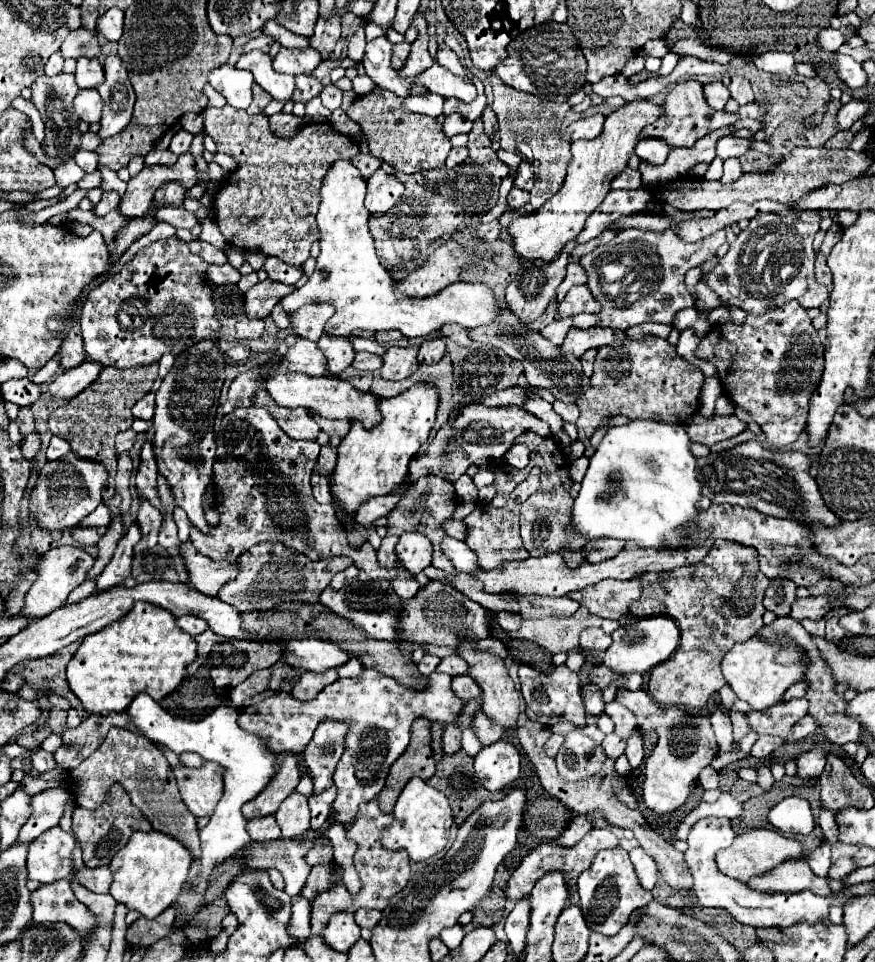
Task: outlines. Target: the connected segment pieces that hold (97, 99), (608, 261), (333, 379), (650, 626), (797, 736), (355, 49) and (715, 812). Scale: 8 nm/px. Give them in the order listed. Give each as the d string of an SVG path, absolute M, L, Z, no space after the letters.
M79 90L79 94L75 96L73 110L87 124L99 122L101 108L103 108L103 100L97 90Z
M633 228L619 232L609 244L581 256L579 264L587 272L587 286L601 304L601 310L595 314L599 318L597 326L625 330L643 322L671 324L675 312L693 306L693 298L685 288L687 270L711 260L723 242L725 230L717 230L709 238L689 244L681 242L671 230L657 234Z
M275 372L267 378L269 394L279 406L285 408L299 408L305 406L313 410L315 414L321 414L325 418L337 418L337 420L361 420L365 426L373 426L381 420L381 414L377 410L377 398L373 394L365 394L355 390L349 382L339 380L337 376L305 376L297 372Z
M667 616L639 618L635 622L619 626L611 636L613 644L605 650L603 664L615 674L631 674L631 672L645 674L649 672L649 664L665 662L665 658L669 658L679 646L679 628Z
M805 716L803 720L799 720L793 728L791 728L791 732L789 732L789 738L785 738L785 744L793 744L793 742L799 742L799 740L803 740L803 738L807 738L811 732L815 732L819 726L817 726L817 722L813 722L813 718L809 718L809 716Z
M363 18L357 32L355 32L355 34L351 36L351 40L347 42L347 56L349 56L351 60L355 60L355 62L359 62L359 60L363 58L363 50L365 50L365 44L367 44L365 27L368 22L368 18Z
M721 792L719 800L713 804L701 802L678 827L675 840L686 841L689 831L697 820L701 820L703 816L725 816L725 818L737 818L741 814L741 804L729 794L729 792Z

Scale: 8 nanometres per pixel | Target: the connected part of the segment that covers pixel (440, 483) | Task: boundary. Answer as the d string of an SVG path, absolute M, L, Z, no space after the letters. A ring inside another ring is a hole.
M423 476L423 478L419 478L417 482L403 482L403 484L399 484L399 486L393 490L393 494L401 494L401 500L399 500L397 506L387 514L387 530L389 530L389 534L401 536L401 534L407 532L407 530L419 528L419 530L433 542L433 546L435 546L435 548L433 548L433 566L437 566L437 568L441 568L441 570L445 570L445 572L449 572L449 574L455 574L453 564L443 556L443 552L441 552L441 548L439 548L441 540L445 538L445 532L441 530L441 522L447 520L447 518L451 518L455 506L459 504L459 498L455 496L451 482L449 482L449 480L443 480L443 478L439 478L439 476ZM425 490L429 492L427 502L421 504L421 506L417 506L419 496L421 496L421 492L425 492Z

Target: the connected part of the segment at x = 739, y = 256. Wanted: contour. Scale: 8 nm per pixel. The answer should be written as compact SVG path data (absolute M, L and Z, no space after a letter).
M811 210L787 216L759 214L703 280L719 294L721 302L729 302L749 314L765 314L789 300L797 300L805 308L819 308L827 300L827 288L815 278L813 236L819 230L819 222L819 212Z

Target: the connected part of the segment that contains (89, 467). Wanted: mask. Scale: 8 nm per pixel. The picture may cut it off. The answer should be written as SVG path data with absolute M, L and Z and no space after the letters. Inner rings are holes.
M69 452L59 460L47 460L47 464L39 470L37 484L29 496L29 510L35 514L37 528L47 532L75 528L101 504L101 494L107 480L109 472L105 470L103 462L81 458L75 452Z

